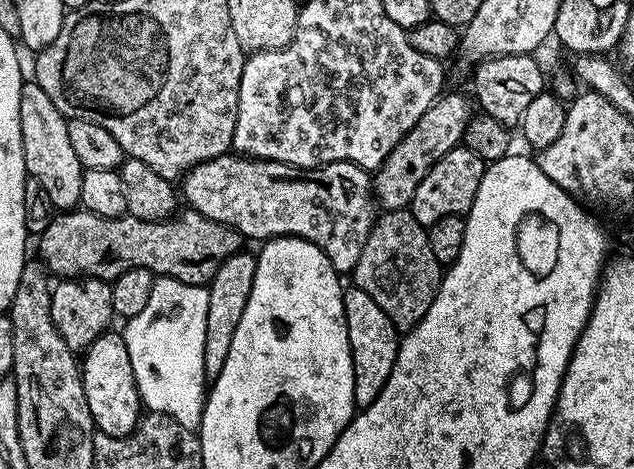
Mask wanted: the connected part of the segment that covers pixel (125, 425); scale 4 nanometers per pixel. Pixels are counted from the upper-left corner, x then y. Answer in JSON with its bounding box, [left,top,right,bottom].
[79,331,143,437]

